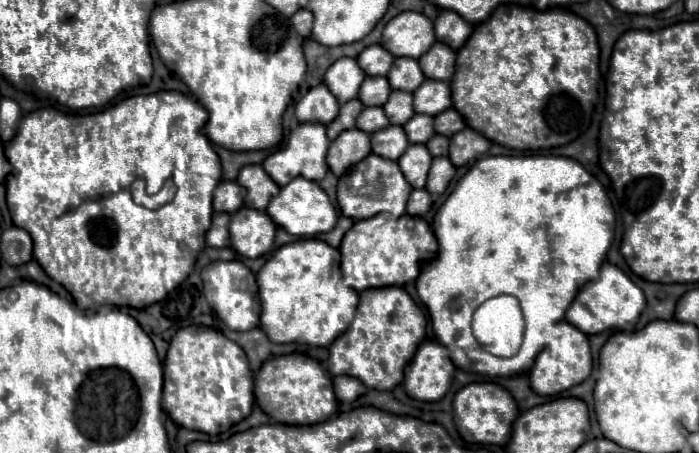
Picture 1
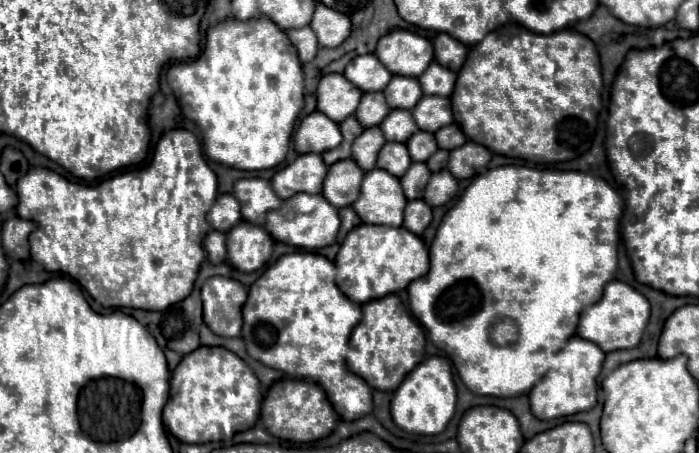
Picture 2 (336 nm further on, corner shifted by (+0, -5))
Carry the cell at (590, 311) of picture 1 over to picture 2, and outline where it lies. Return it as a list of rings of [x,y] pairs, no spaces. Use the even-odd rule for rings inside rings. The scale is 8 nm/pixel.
[[[612,280],[606,284],[604,288],[604,296],[598,304],[588,306],[582,316],[580,316],[580,324],[578,324],[578,334],[586,340],[592,340],[594,344],[598,344],[604,352],[612,352],[612,350],[622,350],[622,348],[634,348],[648,324],[650,318],[650,304],[644,298],[644,294],[640,294],[638,290],[634,290],[630,284],[620,282],[620,280]]]

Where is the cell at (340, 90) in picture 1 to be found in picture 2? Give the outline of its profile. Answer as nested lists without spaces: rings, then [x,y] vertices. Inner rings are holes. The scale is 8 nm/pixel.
[[[324,74],[318,84],[318,110],[330,120],[340,122],[344,116],[352,116],[360,102],[360,88],[356,88],[344,74]]]

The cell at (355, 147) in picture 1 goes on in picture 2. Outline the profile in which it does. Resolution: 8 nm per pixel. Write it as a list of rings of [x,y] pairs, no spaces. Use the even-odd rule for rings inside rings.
[[[338,160],[328,168],[328,176],[324,180],[324,196],[336,204],[336,208],[350,206],[356,202],[356,196],[360,194],[360,180],[364,176],[364,170],[356,164],[356,160]]]

